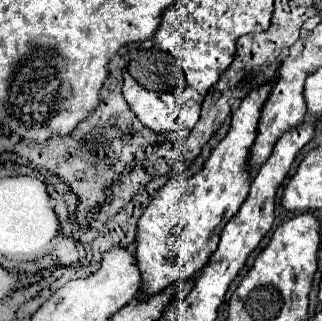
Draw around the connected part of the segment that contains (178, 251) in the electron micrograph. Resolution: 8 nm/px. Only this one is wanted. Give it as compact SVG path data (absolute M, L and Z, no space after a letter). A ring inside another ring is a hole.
M273 82L263 84L243 98L241 106L233 112L231 130L211 152L203 170L191 178L171 178L147 206L137 224L135 258L141 272L139 298L151 298L167 286L193 278L209 262L209 256L219 244L225 224L237 214L239 206L249 194L251 174L247 160L257 136L257 122L261 106L265 104Z

